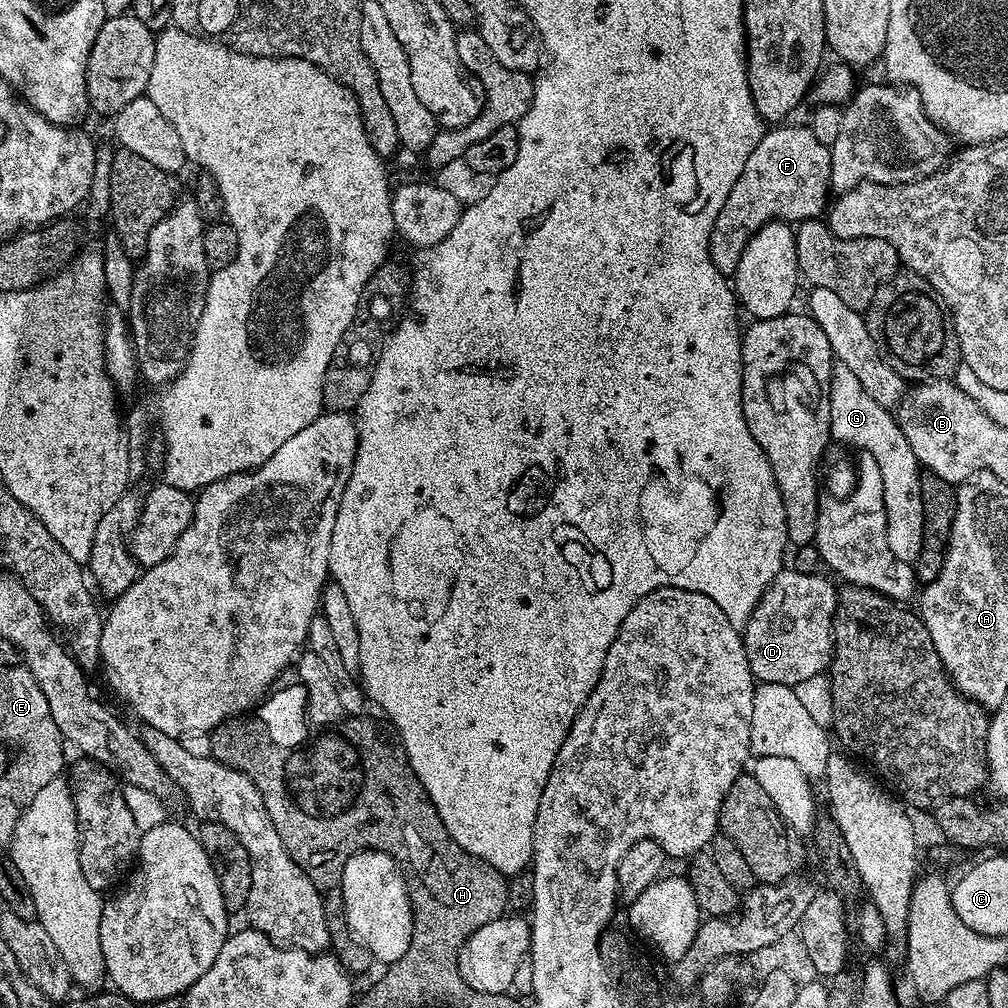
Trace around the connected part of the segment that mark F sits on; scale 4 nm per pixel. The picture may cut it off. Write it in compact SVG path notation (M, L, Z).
M792 123L765 131L750 158L746 158L746 166L742 166L742 174L738 174L738 182L734 182L722 210L718 210L718 218L714 218L708 243L710 262L724 276L735 277L738 258L742 258L746 242L754 238L759 228L775 219L799 222L819 217L829 203L831 147L818 142L811 127Z

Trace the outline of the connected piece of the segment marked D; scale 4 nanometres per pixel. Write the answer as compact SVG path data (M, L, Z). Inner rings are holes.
M792 566L785 567L768 584L762 594L758 606L744 623L742 635L748 665L753 677L759 683L782 683L798 685L806 682L806 678L827 673L832 662L832 623L836 613L837 585L832 585L824 574L798 573Z

